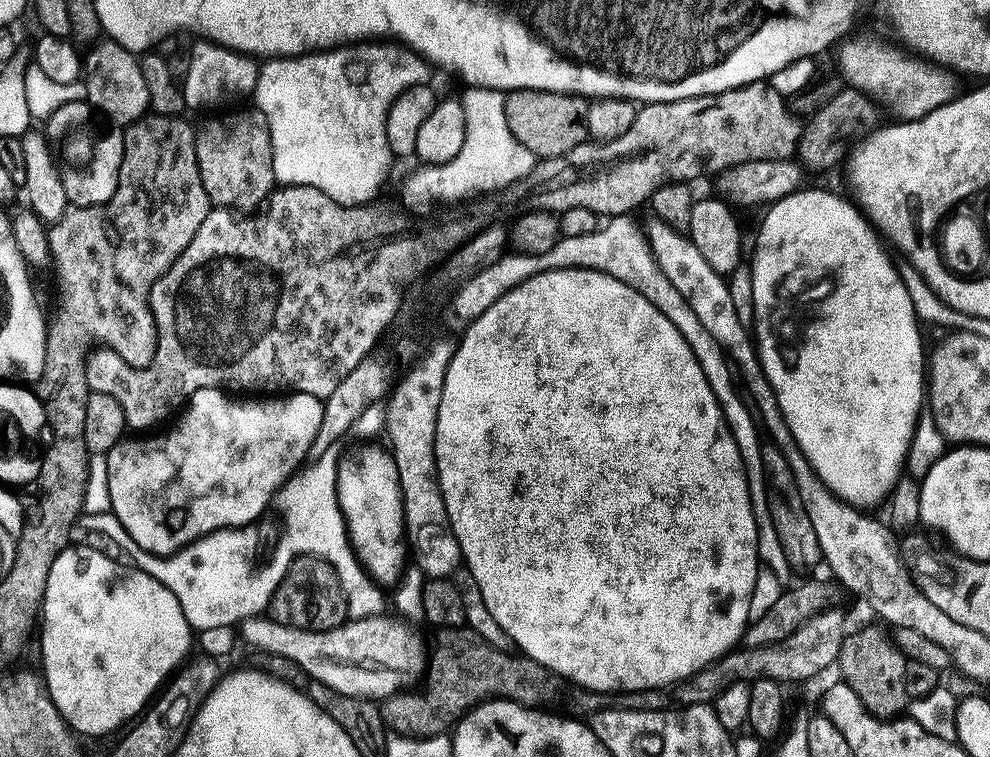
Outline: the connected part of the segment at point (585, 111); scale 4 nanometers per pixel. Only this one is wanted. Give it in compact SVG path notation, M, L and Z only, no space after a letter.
M518 88L505 95L504 105L510 134L514 134L514 138L518 138L518 142L522 142L522 146L526 146L526 150L530 150L537 158L562 158L567 152L574 150L574 146L589 139L590 104L585 97L577 96L575 92Z

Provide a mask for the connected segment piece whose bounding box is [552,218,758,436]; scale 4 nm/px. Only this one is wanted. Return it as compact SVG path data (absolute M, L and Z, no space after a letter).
M628 218L609 219L599 231L594 233L586 233L578 237L561 235L560 241L556 243L552 251L552 261L558 268L589 268L595 272L613 276L618 278L618 282L626 282L626 286L638 290L638 294L642 294L642 298L646 298L646 302L653 304L659 312L666 314L666 318L670 318L670 322L674 322L674 326L682 334L682 338L686 338L686 346L690 346L694 358L698 358L698 366L702 366L702 374L706 374L706 382L710 382L710 390L714 390L714 394L718 398L724 420L728 423L732 435L734 436L738 432L756 432L757 417L754 415L753 409L746 403L745 397L743 395L740 397L736 393L735 386L732 385L733 369L730 367L730 360L723 346L710 335L710 330L706 330L702 326L702 322L698 322L698 314L694 314L694 310L690 310L690 306L682 298L682 294L678 294L678 290L674 290L670 278L666 278L666 274L662 274L656 259L652 257L645 237L641 233L638 234Z

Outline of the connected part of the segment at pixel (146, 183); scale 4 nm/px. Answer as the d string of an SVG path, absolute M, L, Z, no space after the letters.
M145 114L123 129L124 157L118 170L114 194L105 204L89 208L69 207L61 220L47 229L48 251L56 259L60 280L64 283L64 312L68 315L68 332L72 336L89 336L100 346L112 348L125 358L132 358L136 348L144 348L145 361L156 353L156 323L148 305L148 293L154 282L190 246L198 226L214 205L202 184L196 153L196 128L184 121L183 115Z

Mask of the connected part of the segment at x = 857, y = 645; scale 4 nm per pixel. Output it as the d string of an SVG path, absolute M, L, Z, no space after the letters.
M868 624L856 633L853 631L845 635L838 669L840 668L841 674L844 675L841 676L843 683L848 684L854 694L858 694L862 706L866 706L870 714L881 718L896 718L905 711L910 700L906 694L908 657L896 644L893 633L887 627L876 624Z

